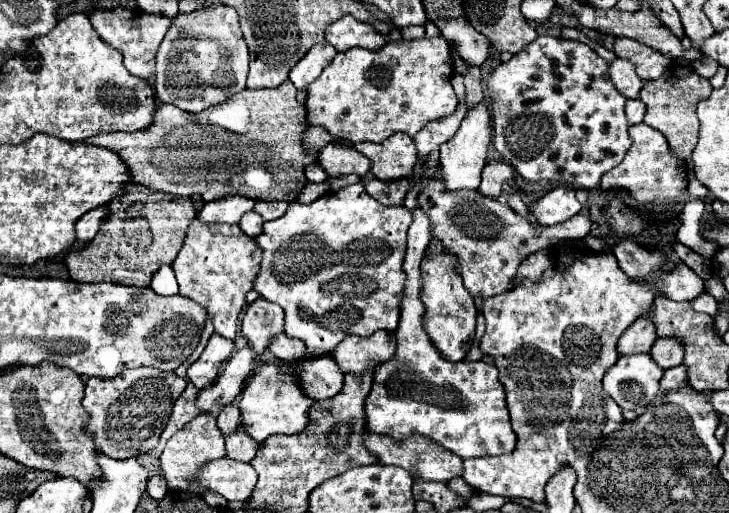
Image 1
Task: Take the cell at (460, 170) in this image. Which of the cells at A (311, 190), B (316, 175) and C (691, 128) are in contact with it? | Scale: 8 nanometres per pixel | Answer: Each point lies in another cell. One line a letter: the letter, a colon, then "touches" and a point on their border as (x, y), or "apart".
A: apart
B: apart
C: apart

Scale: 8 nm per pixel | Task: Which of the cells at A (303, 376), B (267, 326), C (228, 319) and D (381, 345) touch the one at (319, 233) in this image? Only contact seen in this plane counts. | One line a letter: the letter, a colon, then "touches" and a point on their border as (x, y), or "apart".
A: touches (316, 357)
B: touches (279, 305)
C: touches (259, 262)
D: touches (361, 336)

